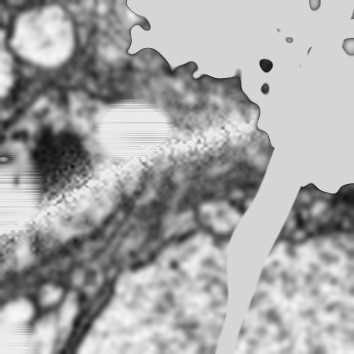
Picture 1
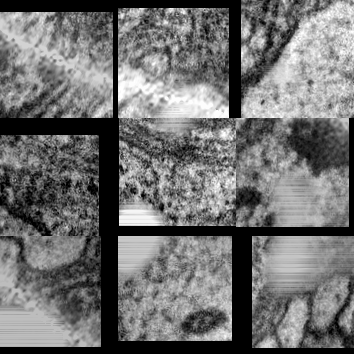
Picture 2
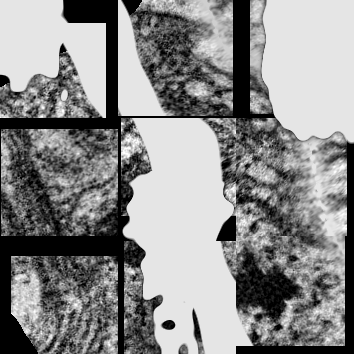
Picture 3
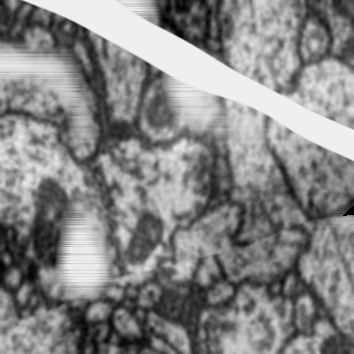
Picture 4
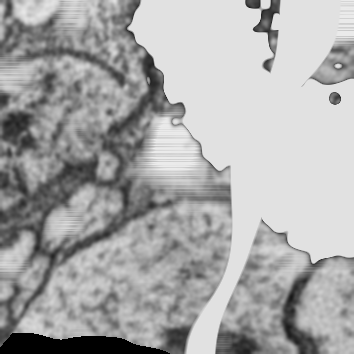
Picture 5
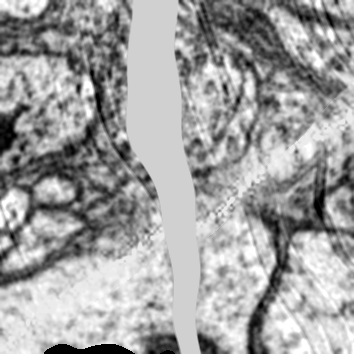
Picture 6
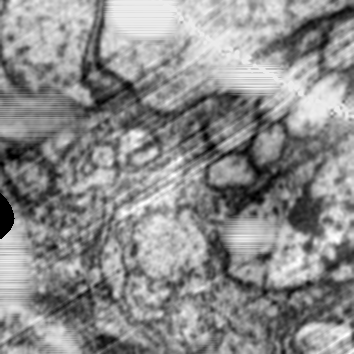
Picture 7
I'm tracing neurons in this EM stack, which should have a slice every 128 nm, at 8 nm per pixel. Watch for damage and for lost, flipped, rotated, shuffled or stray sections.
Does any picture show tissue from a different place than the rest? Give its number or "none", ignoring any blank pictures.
4

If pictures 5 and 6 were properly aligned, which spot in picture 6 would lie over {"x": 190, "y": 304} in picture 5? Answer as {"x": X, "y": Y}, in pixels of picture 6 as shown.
{"x": 165, "y": 310}

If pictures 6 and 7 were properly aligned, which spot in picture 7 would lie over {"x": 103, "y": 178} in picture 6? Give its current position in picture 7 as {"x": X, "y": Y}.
{"x": 203, "y": 170}

